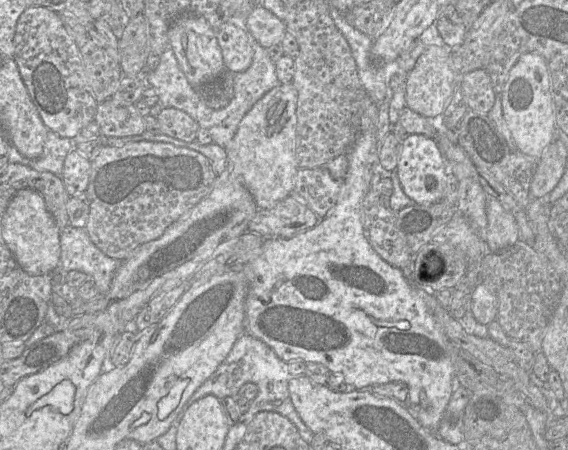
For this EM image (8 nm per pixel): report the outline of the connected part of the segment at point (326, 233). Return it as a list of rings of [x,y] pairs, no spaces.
[[[368,100],[364,107],[357,136],[347,151],[348,168],[341,180],[341,189],[337,201],[331,211],[319,223],[304,232],[289,238],[265,239],[260,254],[250,261],[245,268],[248,280],[248,291],[245,299],[244,331],[263,341],[283,361],[315,362],[324,365],[332,374],[340,374],[352,389],[366,390],[375,385],[386,383],[403,383],[408,387],[407,409],[419,423],[431,432],[436,432],[442,415],[452,395],[452,379],[455,375],[451,362],[451,342],[443,333],[427,309],[416,288],[405,277],[404,271],[383,260],[372,248],[366,237],[362,222],[362,201],[370,190],[374,164],[378,162],[379,143],[377,140],[377,108],[378,104]]]

